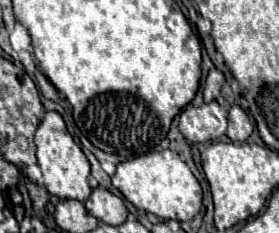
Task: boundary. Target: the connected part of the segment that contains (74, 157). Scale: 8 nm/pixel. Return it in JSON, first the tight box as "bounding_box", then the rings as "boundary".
{"bounding_box":[35,112,91,202],"boundary":[[[45,112],[35,132],[35,146],[37,146],[37,164],[45,178],[45,188],[49,194],[57,198],[73,198],[85,202],[91,194],[87,176],[89,176],[89,162],[81,148],[75,144],[73,136],[67,132],[67,126],[59,112]]]}

